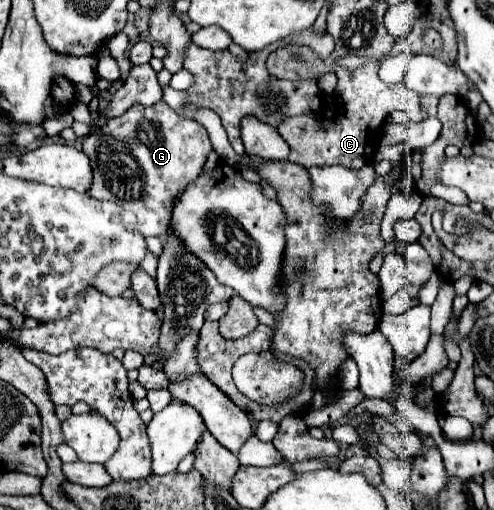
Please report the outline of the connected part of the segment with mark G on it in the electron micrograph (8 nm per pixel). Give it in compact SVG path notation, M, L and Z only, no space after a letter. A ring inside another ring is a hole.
M164 102L152 106L132 104L122 116L108 120L104 126L84 136L80 144L82 152L90 158L94 170L88 194L100 200L112 200L116 204L122 204L126 210L134 212L142 236L164 236L168 232L166 228L172 216L172 200L182 192L182 188L188 186L190 180L194 180L202 172L206 158L212 150L208 132L194 120L176 116L176 112L172 112Z

